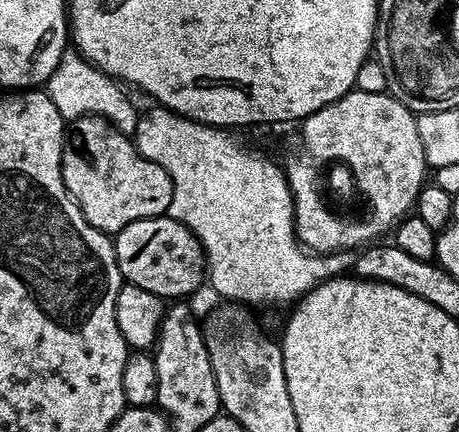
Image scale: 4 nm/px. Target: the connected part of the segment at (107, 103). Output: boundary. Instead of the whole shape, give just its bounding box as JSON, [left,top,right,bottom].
[45,50,141,134]

